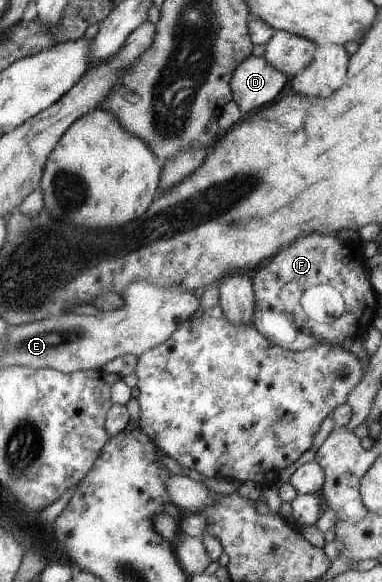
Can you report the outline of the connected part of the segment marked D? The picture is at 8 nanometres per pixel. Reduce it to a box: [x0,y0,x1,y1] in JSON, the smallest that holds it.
[230,54,287,113]

